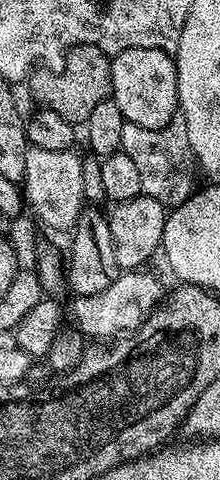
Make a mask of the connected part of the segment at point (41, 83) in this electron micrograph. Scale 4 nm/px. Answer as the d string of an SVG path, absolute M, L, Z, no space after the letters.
M81 45L68 51L62 60L63 72L54 75L51 69L39 69L29 80L31 95L36 99L39 107L53 109L65 121L76 125L86 124L89 113L102 99L111 93L111 61L108 55L93 45Z

